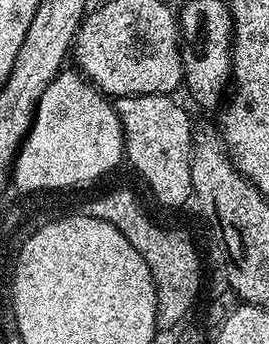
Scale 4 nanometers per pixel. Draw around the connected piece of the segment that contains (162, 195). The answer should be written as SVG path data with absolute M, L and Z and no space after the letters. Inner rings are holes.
M123 95L115 103L125 140L124 158L165 207L181 207L194 198L191 179L194 128L189 127L188 113L175 100L173 95Z

